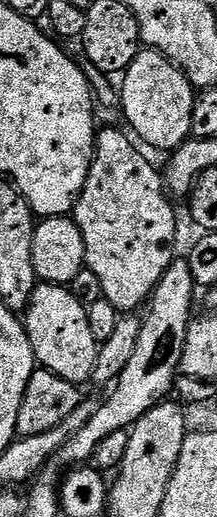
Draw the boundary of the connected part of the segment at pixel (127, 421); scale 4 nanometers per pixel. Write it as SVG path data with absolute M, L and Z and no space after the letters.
M182 257L175 258L164 277L160 277L154 294L148 300L146 315L141 316L142 328L140 337L136 337L136 350L132 352L124 373L120 373L117 383L113 384L109 392L110 399L103 398L92 415L92 421L88 421L88 425L84 425L76 437L69 439L59 449L57 462L70 463L66 465L89 464L104 437L112 437L112 433L130 429L175 390L182 365L184 341L192 322L190 310L194 307L194 291L196 284L189 262Z

